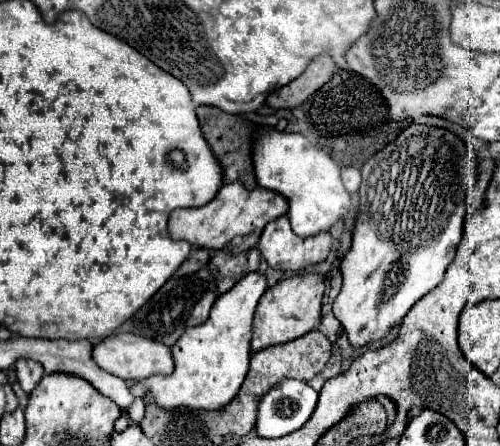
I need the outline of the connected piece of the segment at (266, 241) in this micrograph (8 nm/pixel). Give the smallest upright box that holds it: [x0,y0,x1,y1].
[258,216,332,270]

